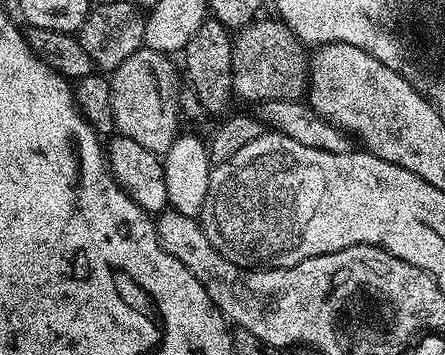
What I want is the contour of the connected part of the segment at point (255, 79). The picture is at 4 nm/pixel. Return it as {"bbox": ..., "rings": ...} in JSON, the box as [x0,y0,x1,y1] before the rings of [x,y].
{"bbox":[232,17,308,105],"rings":[[[277,17],[255,18],[253,23],[237,28],[232,39],[232,85],[235,96],[247,99],[251,105],[276,101],[277,99],[301,100],[308,91],[308,51],[301,39],[296,38],[292,29]]]}

